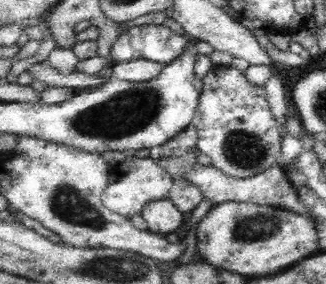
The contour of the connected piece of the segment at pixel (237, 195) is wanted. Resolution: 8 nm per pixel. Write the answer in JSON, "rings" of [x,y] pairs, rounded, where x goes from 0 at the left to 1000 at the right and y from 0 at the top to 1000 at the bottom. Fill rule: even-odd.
{"rings":[[[598,574],[598,581],[586,581],[586,588],[574,588],[561,602],[561,630],[580,634],[586,644],[610,655],[626,697],[641,701],[656,718],[690,708],[736,708],[739,715],[785,715],[788,722],[859,729],[862,736],[902,743],[905,750],[911,743],[920,750],[951,750],[948,732],[917,711],[911,662],[899,655],[887,623],[877,620],[871,595],[850,577],[831,581],[831,588],[776,623],[706,627],[660,585],[629,588]]]}

